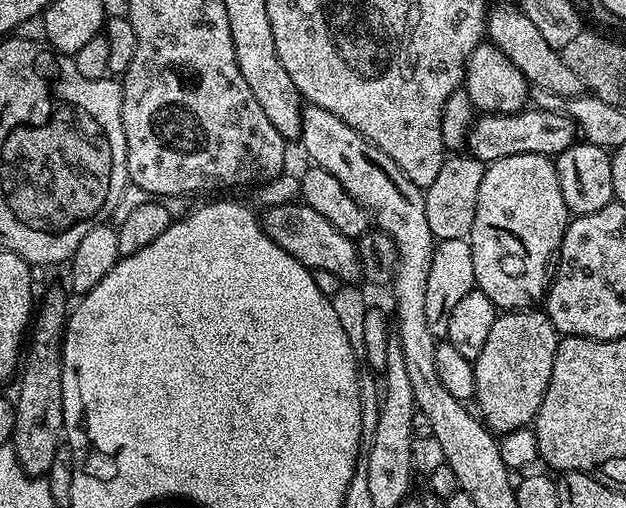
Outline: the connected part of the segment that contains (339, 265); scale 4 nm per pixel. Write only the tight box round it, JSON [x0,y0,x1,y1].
[262,203,361,283]

